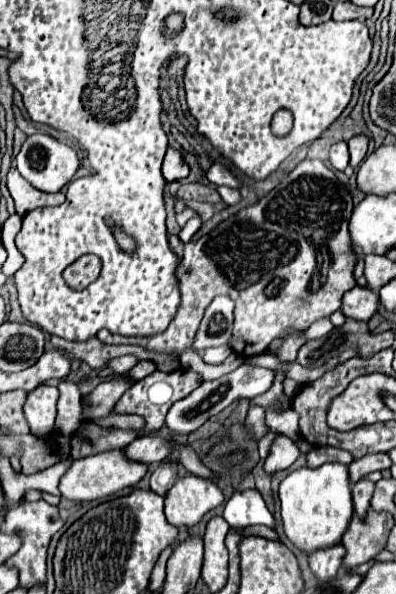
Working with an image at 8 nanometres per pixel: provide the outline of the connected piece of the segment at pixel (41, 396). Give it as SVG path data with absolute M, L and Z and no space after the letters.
M39 385L27 395L25 419L36 436L47 436L51 433L57 415L59 390L51 385Z

